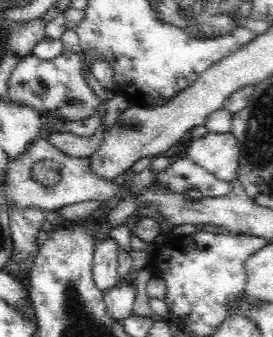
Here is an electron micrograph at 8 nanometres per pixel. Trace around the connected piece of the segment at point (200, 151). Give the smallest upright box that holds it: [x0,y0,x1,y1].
[186,131,240,182]

